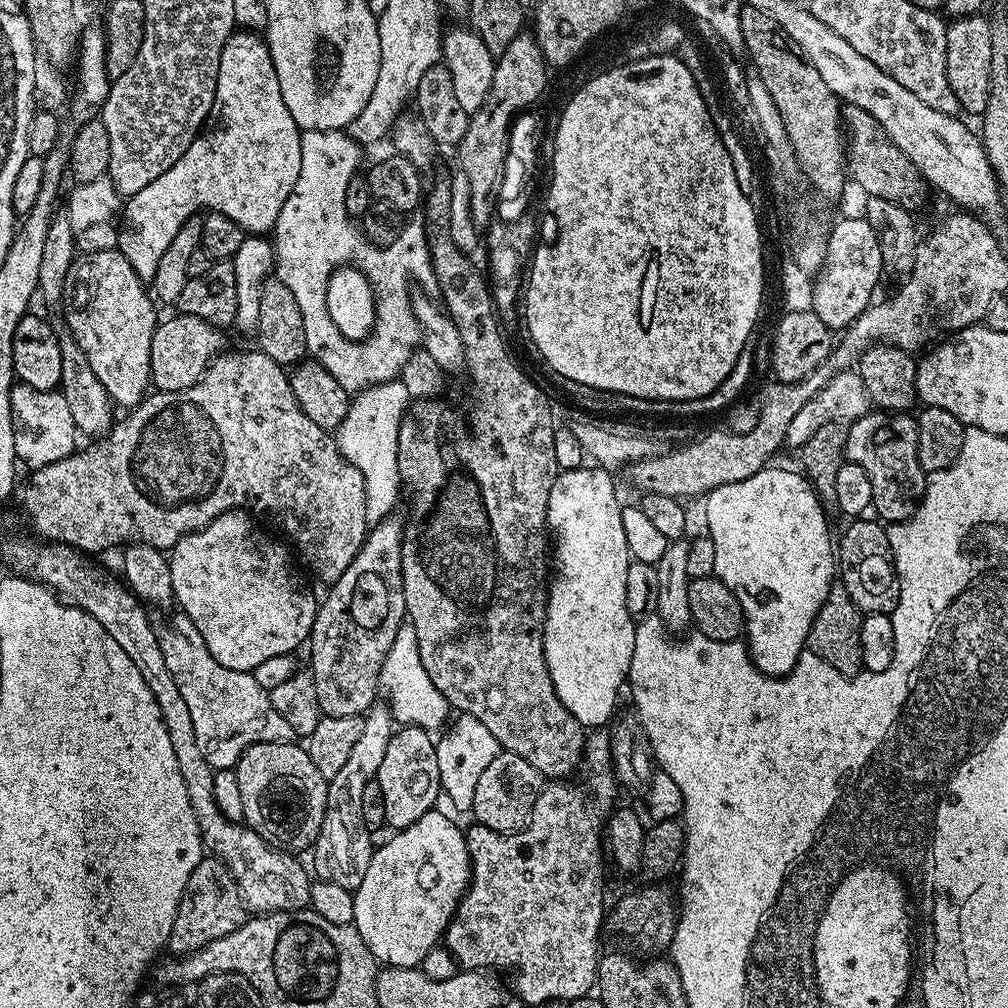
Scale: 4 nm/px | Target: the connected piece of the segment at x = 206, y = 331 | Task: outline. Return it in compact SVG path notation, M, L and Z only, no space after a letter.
M172 314L169 320L161 319L150 342L151 387L157 392L177 392L194 386L225 347L224 336L221 329L215 328L210 322L202 322L202 318Z

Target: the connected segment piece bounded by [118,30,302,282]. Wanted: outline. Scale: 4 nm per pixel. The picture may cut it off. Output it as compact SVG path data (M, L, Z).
M233 31L218 59L220 65L210 126L205 127L194 138L194 142L190 142L186 154L182 154L182 158L178 158L178 162L174 162L166 174L158 174L150 186L142 186L138 194L127 197L122 208L124 221L119 221L118 224L118 251L128 259L130 266L134 266L134 270L145 282L152 281L162 254L166 254L166 246L174 242L178 230L182 230L185 222L199 213L196 212L199 208L234 218L234 222L238 222L245 233L271 233L278 222L278 214L282 214L282 206L286 206L286 198L290 198L290 190L294 190L294 182L298 182L298 174L302 171L302 129L294 122L290 110L286 110L282 86L278 86L278 74L270 58L267 39L255 31Z

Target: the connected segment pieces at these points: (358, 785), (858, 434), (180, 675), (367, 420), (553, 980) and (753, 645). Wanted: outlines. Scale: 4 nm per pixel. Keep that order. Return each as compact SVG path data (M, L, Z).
M377 702L368 709L363 717L364 725L358 742L354 742L349 758L343 763L338 774L328 781L326 794L326 814L322 822L322 830L318 834L311 853L311 867L316 867L315 875L321 880L338 882L338 886L346 886L355 890L365 877L369 869L374 843L370 837L370 830L362 818L362 790L366 782L376 779L376 771L385 757L386 744L390 742L394 733L392 709L387 703Z
M869 410L865 416L851 421L844 451L847 463L862 466L870 474L874 489L872 508L888 512L888 520L908 520L924 501L926 473L918 462L918 426L916 416L908 412L889 414L883 410Z
M175 614L164 620L156 628L156 637L166 658L166 668L174 677L178 694L190 709L190 719L194 722L194 738L202 749L202 758L214 770L235 769L240 753L250 746L262 742L288 742L293 739L291 726L286 718L274 710L274 702L269 689L258 686L251 672L230 670L218 662L206 650L202 634L183 614Z
M399 378L370 385L370 387L360 390L351 397L346 418L334 433L336 445L340 448L344 459L349 460L364 476L366 482L366 514L369 521L372 522L379 522L385 516L393 515L395 508L392 507L395 506L400 492L402 493L400 471L398 470L398 430L400 423L404 421L404 417L409 411L408 403L410 403L408 387Z
M592 730L587 733L584 741L584 758L582 761L582 773L584 772L584 792L572 782L548 782L543 785L534 802L532 815L528 824L516 832L495 832L478 823L471 825L465 831L465 842L469 850L469 862L471 864L471 880L465 895L461 898L456 912L453 914L448 928L443 934L443 943L448 943L450 951L456 955L456 960L464 970L496 970L492 968L512 968L512 976L516 979L516 992L528 1004L540 1004L546 1006L551 1000L577 1000L597 987L598 984L598 957L600 949L600 928L606 924L606 903L604 904L604 868L600 865L600 848L602 852L602 837L606 832L606 821L613 811L612 799L616 796L618 781L612 771L612 737L607 731Z
M765 466L762 470L758 470L758 474L750 474L750 478L742 478L742 482L730 482L718 486L713 492L707 493L703 503L705 502L704 520L708 523L706 532L712 537L715 547L714 574L732 591L734 598L738 598L738 602L742 606L747 655L752 657L754 666L758 666L758 670L762 674L784 676L790 670L794 670L798 658L806 651L810 626L814 622L822 602L826 602L826 594L830 594L834 577L838 572L838 559L837 553L834 551L834 536L832 540L832 532L828 529L829 513L820 505L820 498L809 484L807 476L799 471L791 472L788 468L772 467Z

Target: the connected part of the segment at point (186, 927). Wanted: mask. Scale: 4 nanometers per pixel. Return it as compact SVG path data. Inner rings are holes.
M206 856L194 868L186 884L186 890L183 891L182 898L179 900L174 924L168 935L167 951L170 950L169 953L174 956L196 952L210 941L232 934L247 919L247 908L244 907L244 900L228 867L216 857Z

